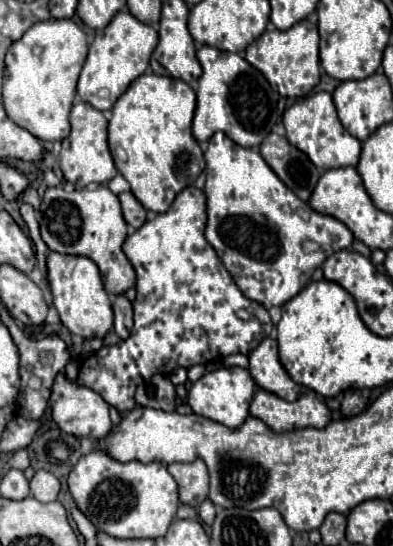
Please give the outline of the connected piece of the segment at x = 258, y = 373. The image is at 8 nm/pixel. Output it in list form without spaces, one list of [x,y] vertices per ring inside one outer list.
[[[265,337],[261,345],[249,353],[249,371],[261,389],[279,395],[285,401],[295,401],[301,395],[301,385],[295,383],[281,365],[277,341],[271,337]]]

